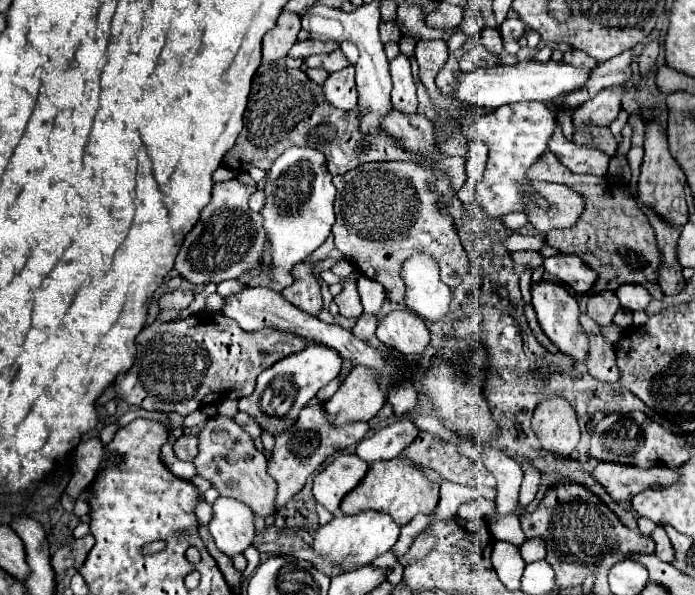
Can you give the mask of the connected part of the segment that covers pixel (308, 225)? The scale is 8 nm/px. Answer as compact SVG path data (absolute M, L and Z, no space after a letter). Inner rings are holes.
M312 147L286 149L268 171L266 179L266 205L260 211L264 217L264 229L268 233L272 263L266 267L266 275L278 287L290 287L294 281L292 269L312 255L332 233L334 225L334 199L336 187L332 175L326 169L324 155Z

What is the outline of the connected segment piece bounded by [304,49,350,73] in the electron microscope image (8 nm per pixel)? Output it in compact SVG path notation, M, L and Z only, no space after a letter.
M340 49L332 51L332 53L324 53L324 55L312 55L312 57L306 57L304 63L308 67L322 67L326 69L328 73L334 73L334 71L340 71L344 67L348 67L348 59L344 57L344 53Z

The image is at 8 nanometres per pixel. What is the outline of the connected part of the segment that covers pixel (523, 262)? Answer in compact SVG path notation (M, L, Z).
M514 251L512 261L516 267L516 275L520 277L524 271L536 271L544 259L538 251Z

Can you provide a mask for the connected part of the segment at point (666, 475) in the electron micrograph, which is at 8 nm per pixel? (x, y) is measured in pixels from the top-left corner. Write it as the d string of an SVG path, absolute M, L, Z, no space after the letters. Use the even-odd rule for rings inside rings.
M598 463L592 475L606 487L616 501L626 501L652 485L668 485L674 481L674 473L668 467L640 469L628 463Z

